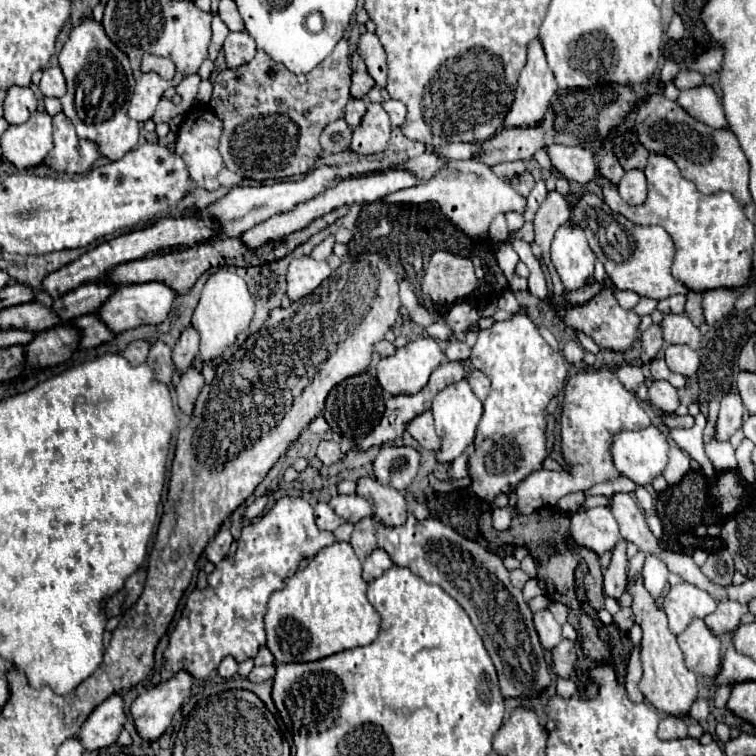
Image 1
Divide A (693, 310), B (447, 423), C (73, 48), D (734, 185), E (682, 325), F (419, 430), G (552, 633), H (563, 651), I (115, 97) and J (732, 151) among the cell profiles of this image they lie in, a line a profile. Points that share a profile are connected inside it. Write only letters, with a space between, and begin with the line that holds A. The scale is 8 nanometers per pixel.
A
B
C I
D J
E
F
G
H

